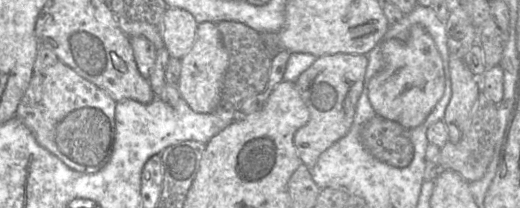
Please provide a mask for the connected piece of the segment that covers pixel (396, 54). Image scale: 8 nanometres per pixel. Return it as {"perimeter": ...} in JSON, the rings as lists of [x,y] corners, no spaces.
{"perimeter":[[[414,25],[407,36],[381,40],[379,70],[365,81],[365,92],[379,116],[406,128],[423,125],[442,99],[447,82],[447,67],[426,27]]]}

